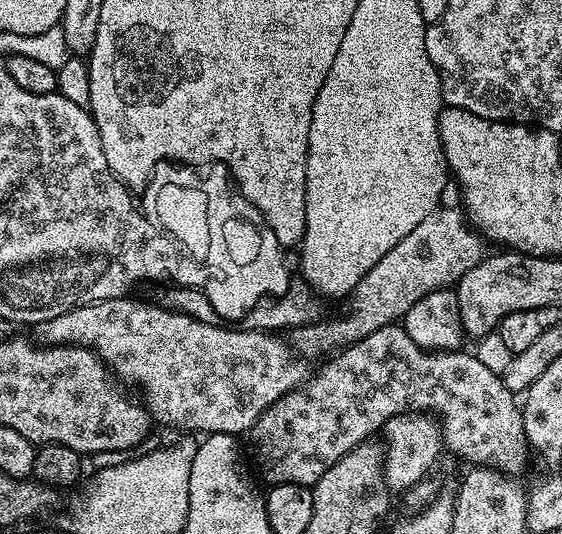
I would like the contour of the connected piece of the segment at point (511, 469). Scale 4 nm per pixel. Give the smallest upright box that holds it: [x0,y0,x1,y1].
[252,324,530,488]

